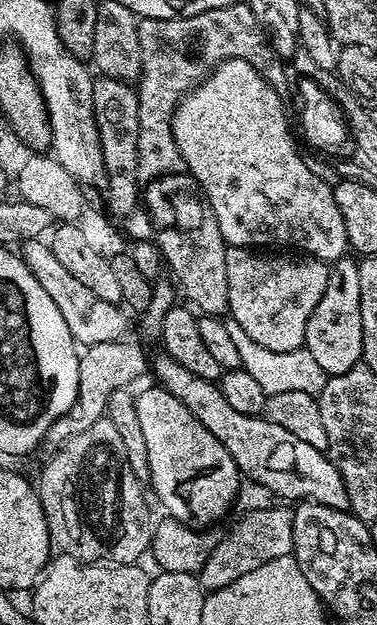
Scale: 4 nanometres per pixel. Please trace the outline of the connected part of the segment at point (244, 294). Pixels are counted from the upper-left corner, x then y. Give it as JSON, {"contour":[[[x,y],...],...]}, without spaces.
{"contour":[[[232,245],[225,255],[225,271],[229,279],[229,317],[234,324],[249,335],[255,343],[261,343],[269,351],[293,351],[304,348],[305,327],[309,323],[309,315],[313,315],[313,307],[325,295],[325,283],[329,265],[326,261],[302,259],[290,261],[287,257],[262,257],[262,252],[251,247]]]}

